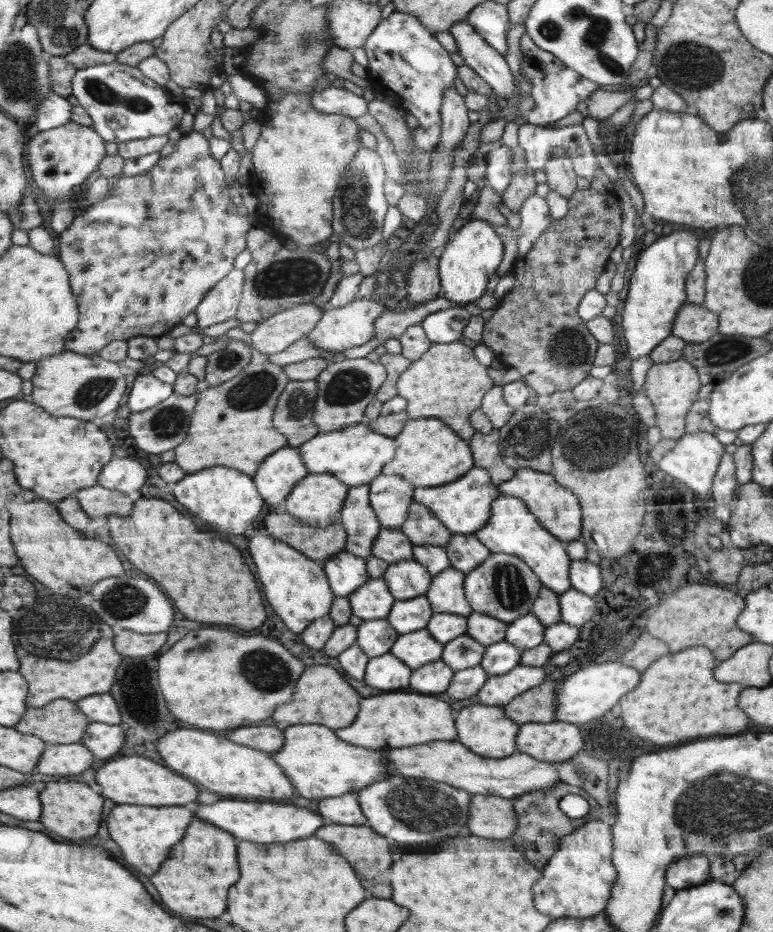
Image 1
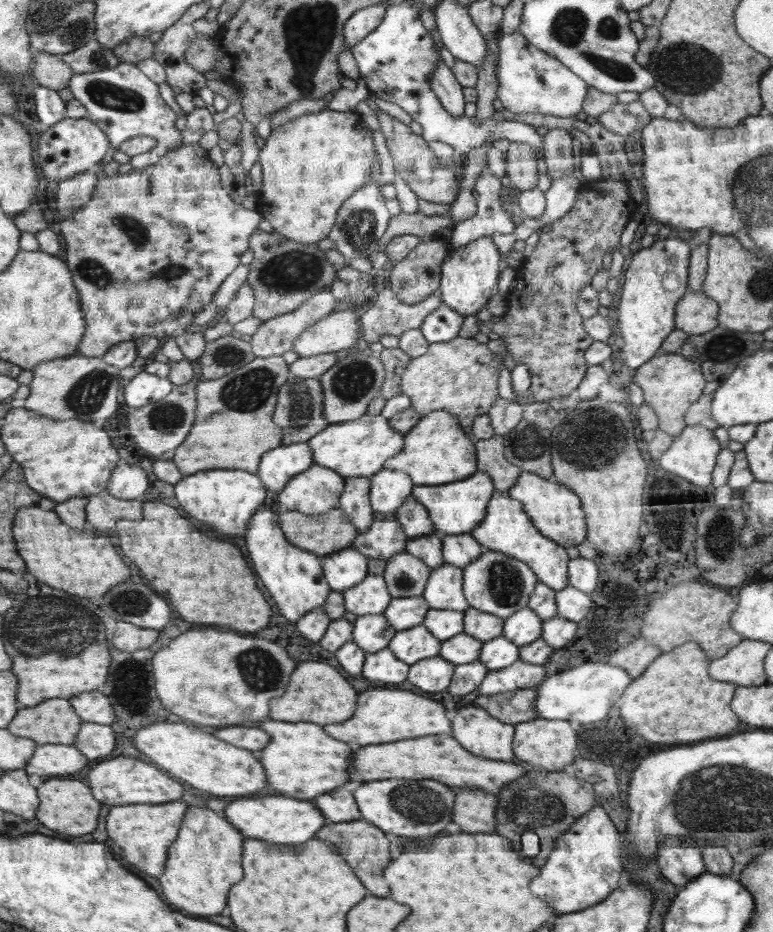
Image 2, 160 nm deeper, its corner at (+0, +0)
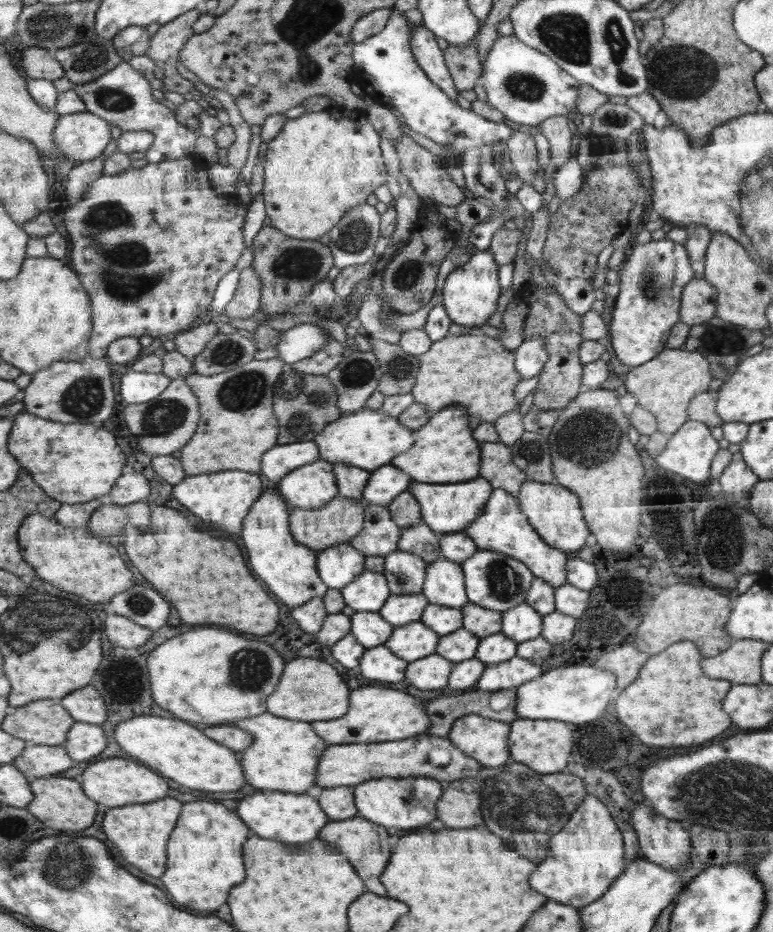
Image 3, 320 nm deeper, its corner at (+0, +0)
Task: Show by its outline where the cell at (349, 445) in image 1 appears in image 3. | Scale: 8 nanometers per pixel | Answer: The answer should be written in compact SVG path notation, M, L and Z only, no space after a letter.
M364 406L352 414L341 414L338 420L326 425L313 441L320 447L320 460L357 466L370 472L390 464L394 457L405 453L414 444L412 430L408 428L396 417L386 416L381 408L372 410Z

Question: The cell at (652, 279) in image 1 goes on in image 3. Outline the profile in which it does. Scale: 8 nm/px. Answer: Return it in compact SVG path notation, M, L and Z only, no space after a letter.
M666 236L662 240L652 240L644 245L634 246L632 254L622 263L618 271L620 282L617 289L619 293L612 312L609 331L614 352L624 365L634 368L645 365L666 349L671 328L681 320L682 288L694 278L695 270L690 268L691 262L688 260L688 255L689 251L684 245L672 242Z

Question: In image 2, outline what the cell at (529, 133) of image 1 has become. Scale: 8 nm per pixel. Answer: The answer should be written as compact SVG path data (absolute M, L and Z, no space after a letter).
M406 2L392 4L385 21L351 50L354 60L357 60L359 74L366 81L369 92L376 98L398 104L402 110L410 114L412 120L422 126L421 136L425 141L446 142L454 148L455 156L462 158L487 142L506 138L511 143L526 143L533 146L537 160L544 158L543 136L538 135L534 126L519 121L496 122L494 116L475 125L474 119L464 113L454 116L445 109L434 94L430 79L440 62L439 49L430 31L422 25L420 12L414 5L408 5Z

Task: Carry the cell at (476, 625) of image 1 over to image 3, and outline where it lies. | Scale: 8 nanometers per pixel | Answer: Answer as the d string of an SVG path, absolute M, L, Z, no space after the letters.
M472 603L464 605L461 610L464 612L464 628L473 632L478 638L501 632L504 612Z

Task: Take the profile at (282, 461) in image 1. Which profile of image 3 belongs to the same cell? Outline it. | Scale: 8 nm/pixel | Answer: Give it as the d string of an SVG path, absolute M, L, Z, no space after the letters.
M314 441L277 444L264 454L261 472L275 486L293 470L312 464L320 458L320 447Z

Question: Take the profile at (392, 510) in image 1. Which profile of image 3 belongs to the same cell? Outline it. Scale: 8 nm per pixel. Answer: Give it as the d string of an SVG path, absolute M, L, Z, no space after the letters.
M392 464L370 471L366 488L362 490L362 500L367 505L380 505L388 508L402 493L408 490L410 476Z

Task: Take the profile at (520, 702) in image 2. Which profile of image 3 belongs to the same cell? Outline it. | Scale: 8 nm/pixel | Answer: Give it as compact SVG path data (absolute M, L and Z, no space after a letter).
M478 689L461 695L444 695L430 700L428 715L432 719L432 728L426 734L444 738L452 732L454 721L468 714L480 714L506 723L518 719L517 700L514 700L514 704L504 706L504 710L496 711L490 707L490 696L491 692Z

